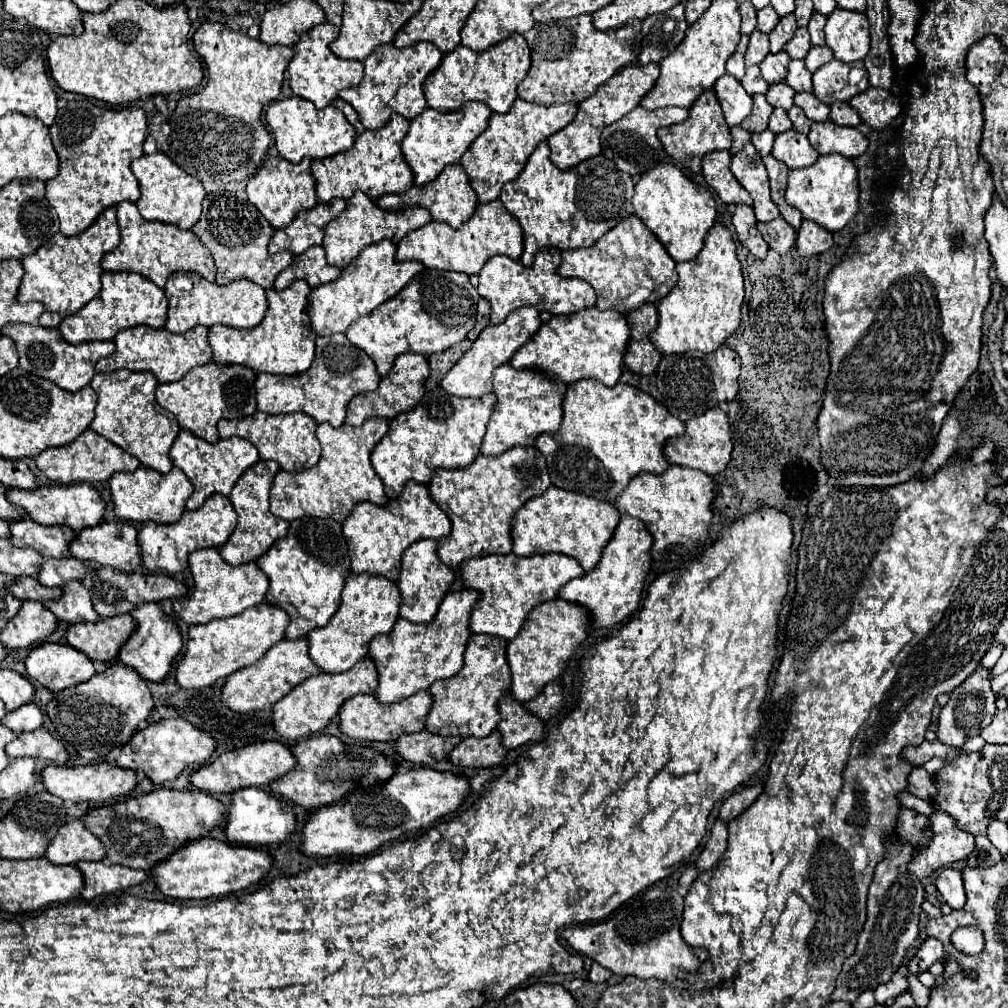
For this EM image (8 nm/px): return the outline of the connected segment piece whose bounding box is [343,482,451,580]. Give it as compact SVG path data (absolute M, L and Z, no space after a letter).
M407 482L401 496L387 502L385 506L373 506L371 502L357 504L343 522L343 538L349 546L351 570L355 574L381 574L391 580L399 578L399 566L405 548L423 538L439 540L449 534L449 530L449 516L437 506L437 502L429 498L427 486L419 482Z

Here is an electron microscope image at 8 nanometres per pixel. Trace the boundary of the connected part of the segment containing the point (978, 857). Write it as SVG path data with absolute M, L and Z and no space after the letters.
M975 836L975 850L967 856L967 868L989 868L1001 860L1003 856L987 836Z

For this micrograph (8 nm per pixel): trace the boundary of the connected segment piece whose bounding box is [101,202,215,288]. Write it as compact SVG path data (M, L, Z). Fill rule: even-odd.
M133 202L117 204L117 220L121 228L121 244L103 256L103 270L107 272L137 272L153 280L159 288L165 286L169 274L173 272L197 272L209 282L215 282L215 262L209 254L209 248L191 232L181 230L163 222L147 222L141 218Z

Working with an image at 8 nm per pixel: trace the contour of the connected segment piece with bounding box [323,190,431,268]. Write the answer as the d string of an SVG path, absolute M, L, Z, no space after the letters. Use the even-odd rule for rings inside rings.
M361 190L357 194L353 194L353 198L347 200L347 208L339 216L341 218L335 218L327 226L325 240L323 240L323 248L327 252L327 262L333 266L339 266L339 268L345 268L365 246L381 242L383 238L389 238L397 244L407 232L417 230L431 220L429 212L421 210L419 206L409 208L409 210L381 210L377 206L377 202L367 198L367 194Z

